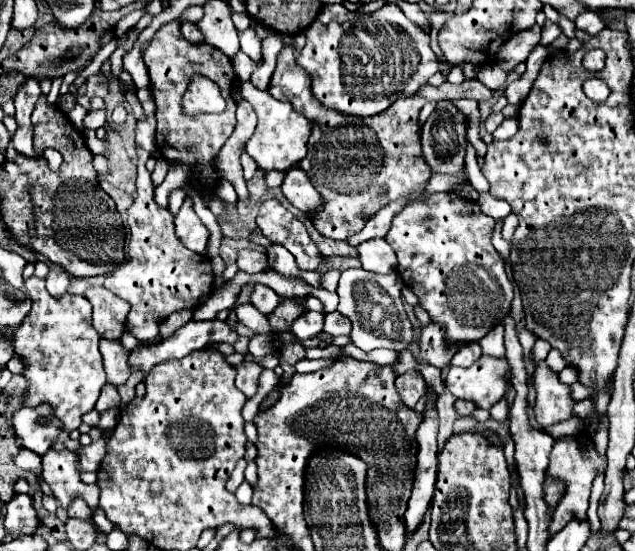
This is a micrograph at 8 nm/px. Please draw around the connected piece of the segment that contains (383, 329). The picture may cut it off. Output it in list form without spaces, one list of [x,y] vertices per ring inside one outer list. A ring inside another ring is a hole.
[[[347,269],[341,273],[339,279],[339,287],[337,287],[337,295],[339,295],[339,313],[343,311],[343,307],[351,307],[357,305],[357,315],[351,329],[351,343],[357,345],[359,349],[363,349],[365,353],[385,347],[385,349],[393,349],[393,351],[405,351],[413,341],[413,325],[407,319],[403,301],[401,301],[401,289],[403,289],[403,281],[397,273],[389,273],[389,275],[377,275],[377,273],[369,273],[365,269]]]

